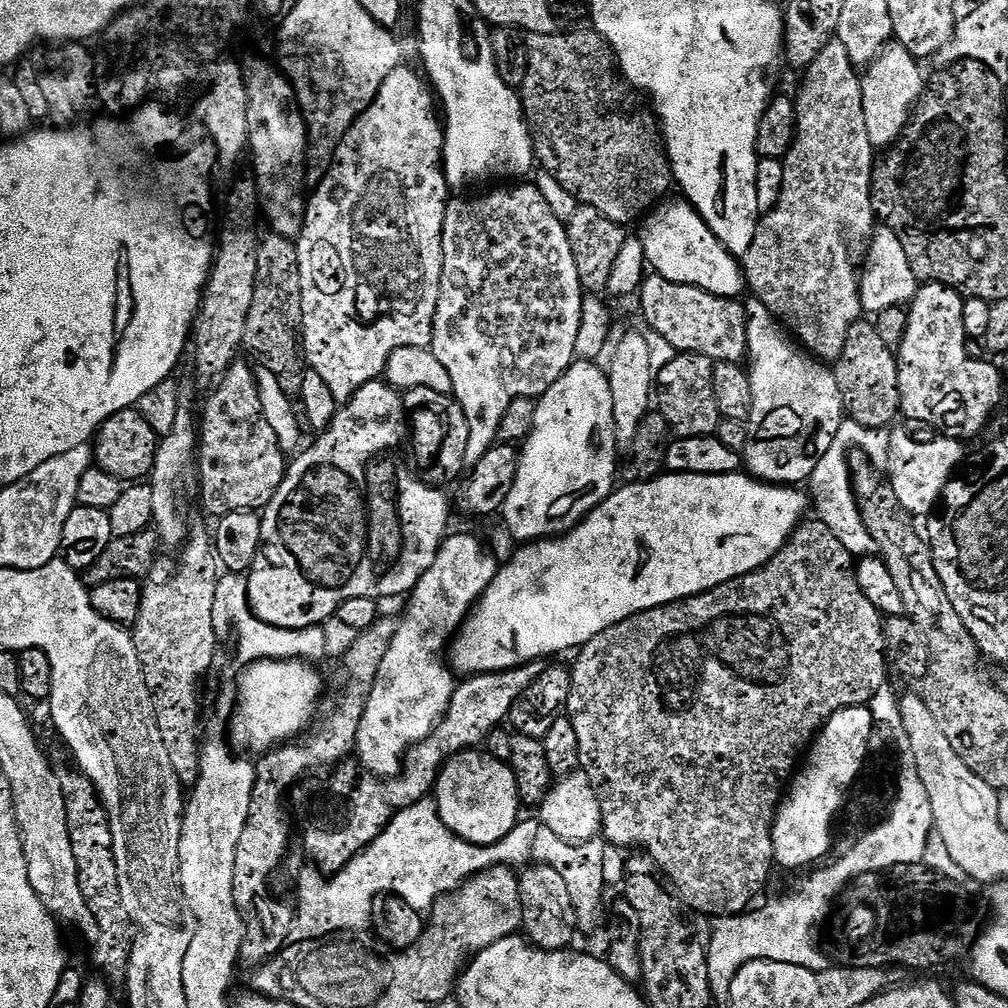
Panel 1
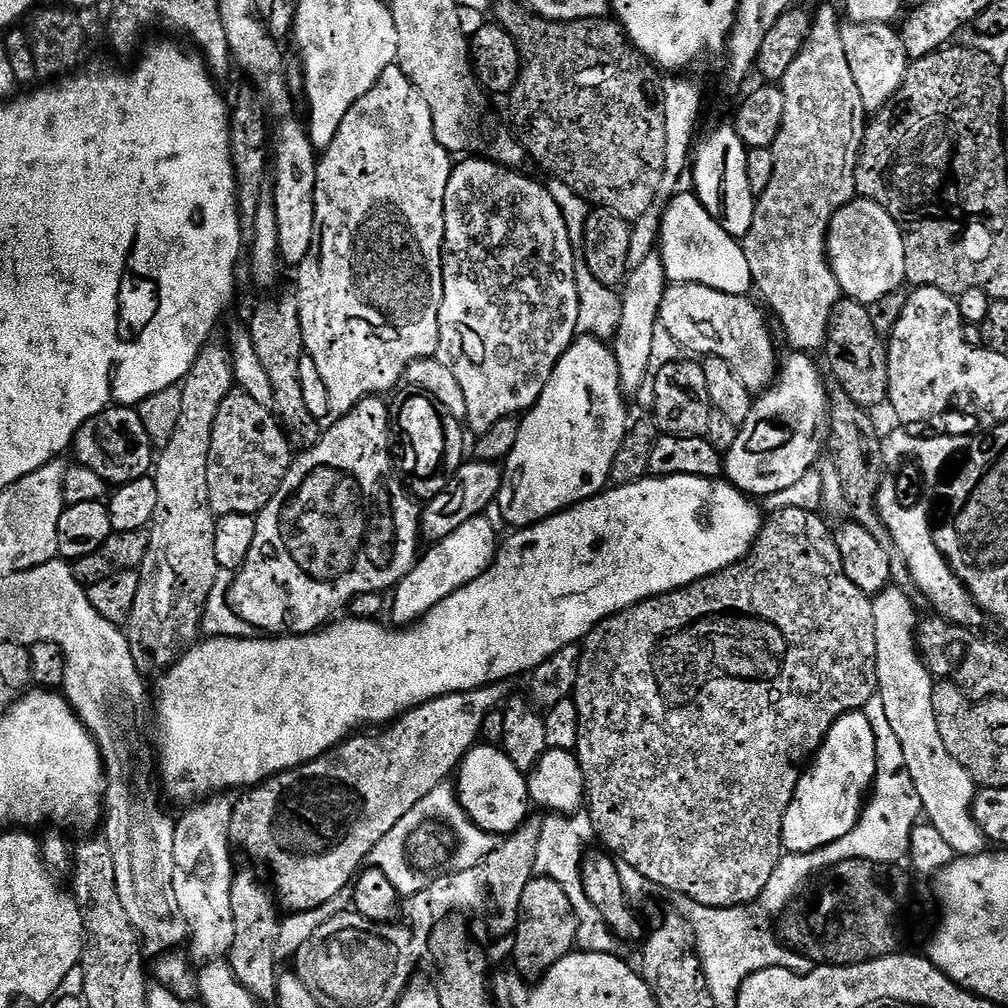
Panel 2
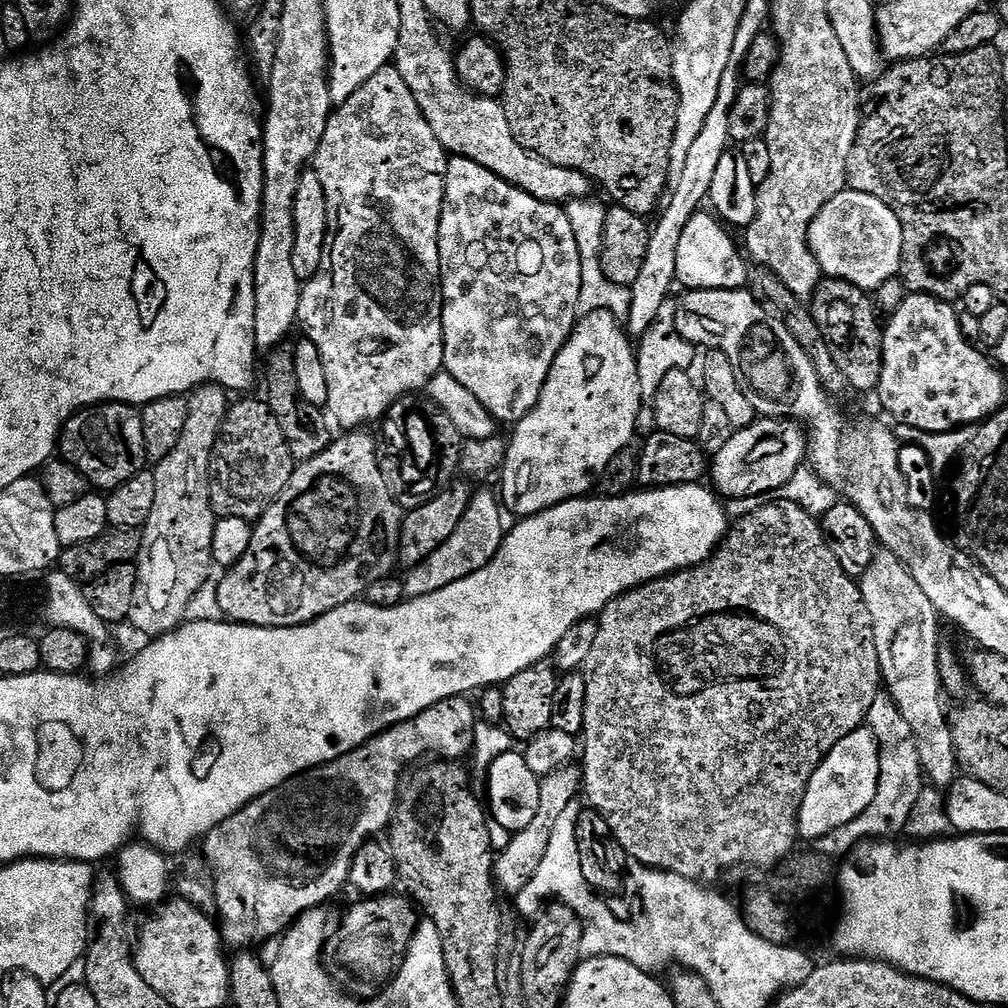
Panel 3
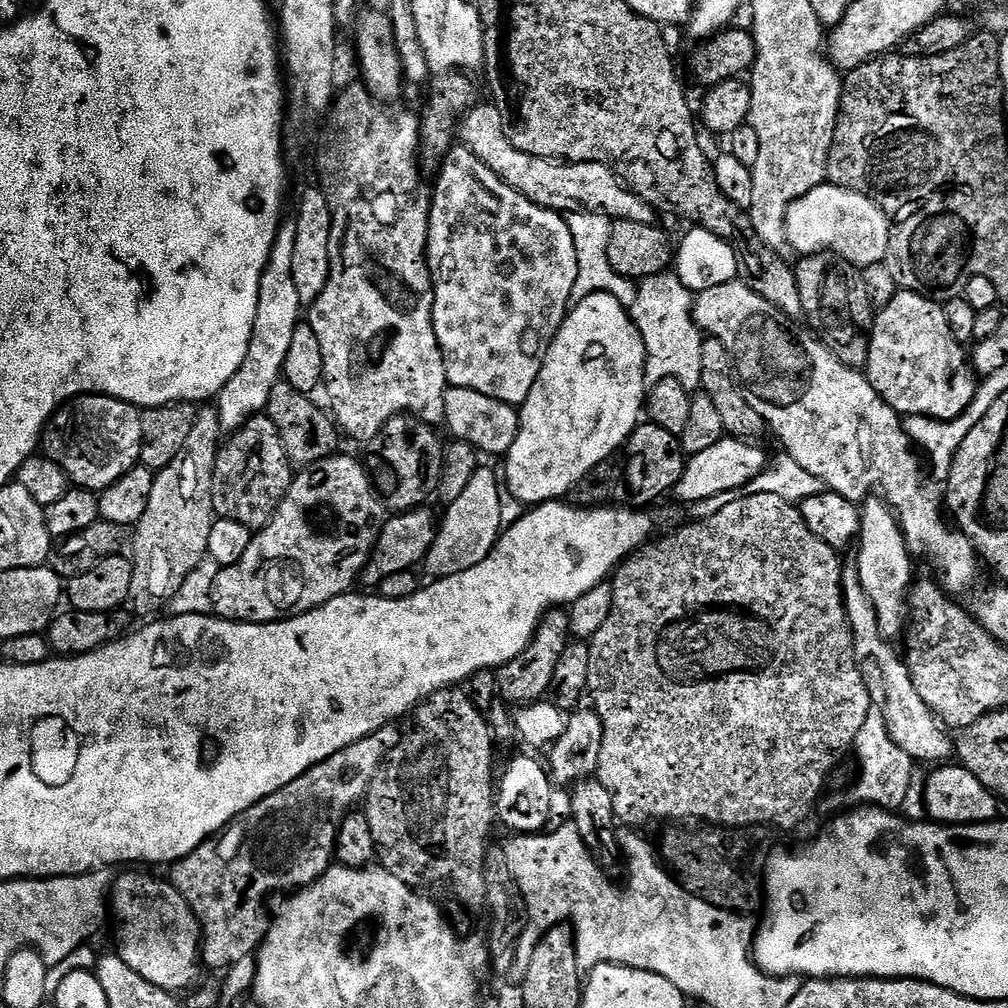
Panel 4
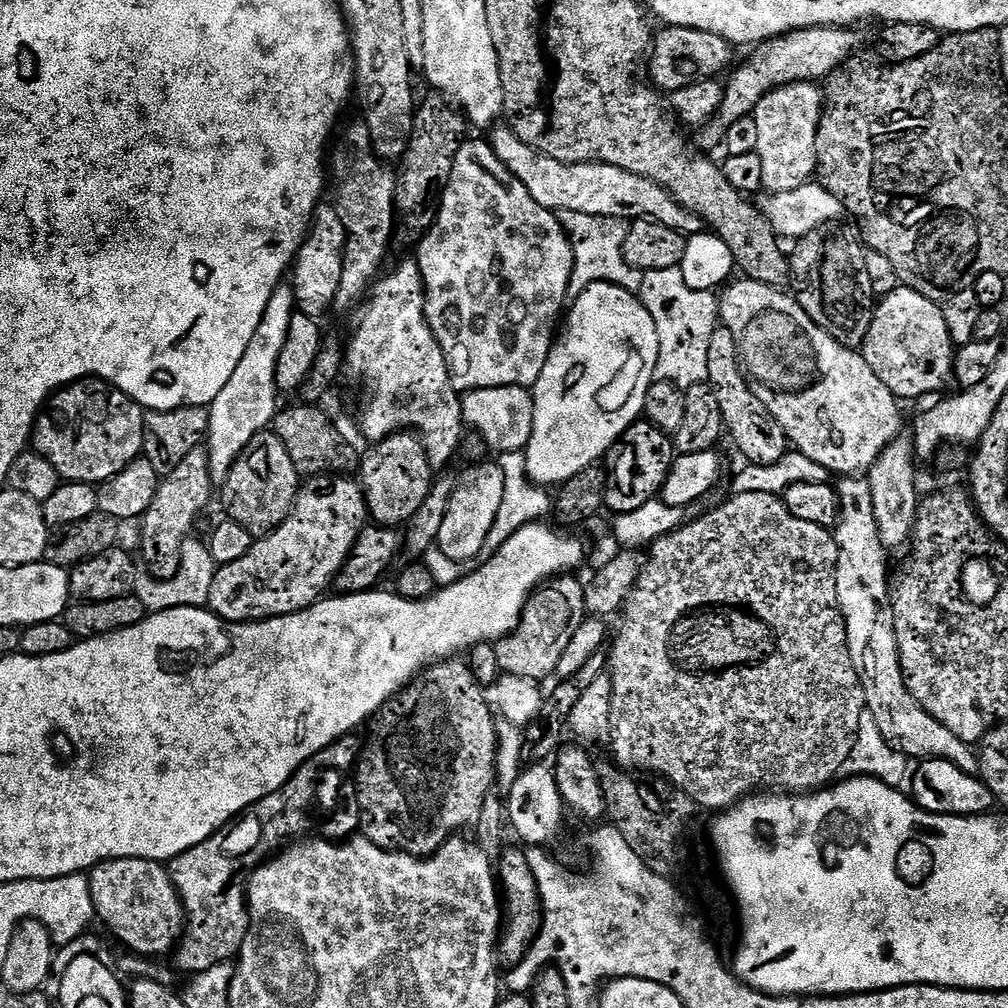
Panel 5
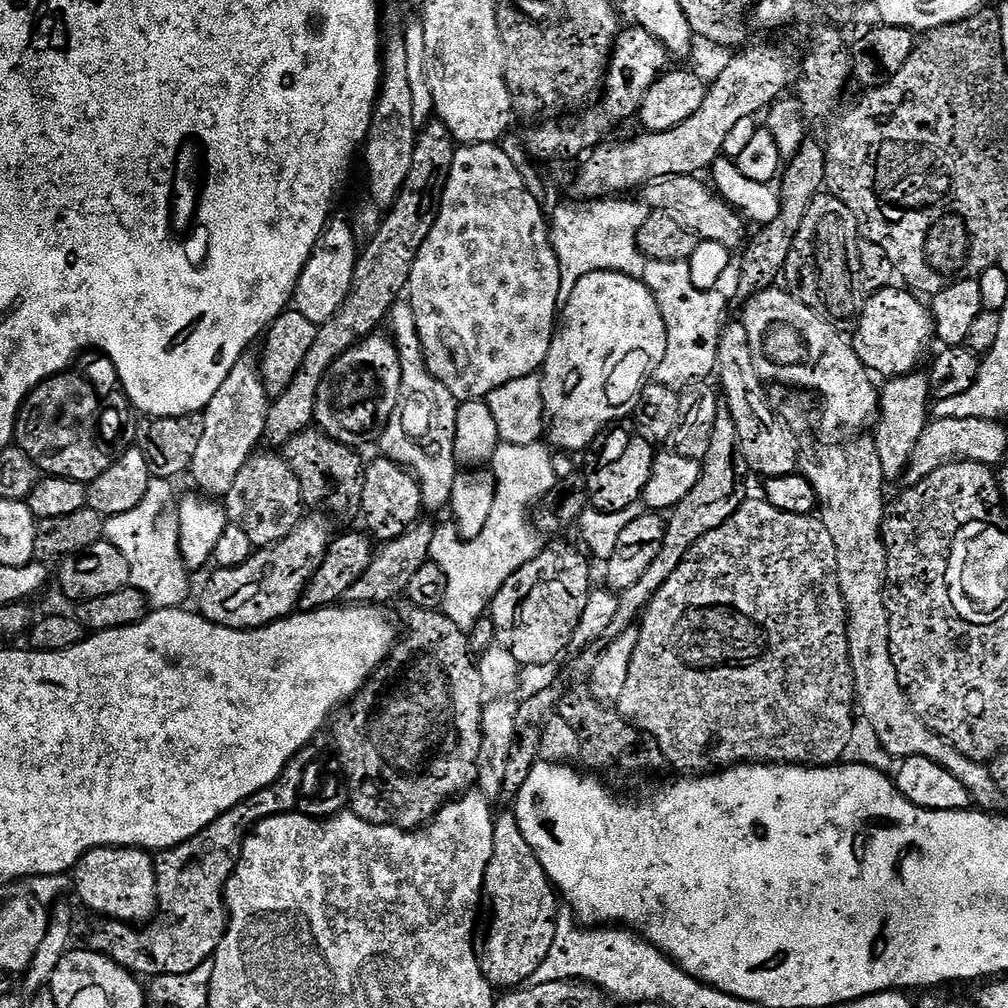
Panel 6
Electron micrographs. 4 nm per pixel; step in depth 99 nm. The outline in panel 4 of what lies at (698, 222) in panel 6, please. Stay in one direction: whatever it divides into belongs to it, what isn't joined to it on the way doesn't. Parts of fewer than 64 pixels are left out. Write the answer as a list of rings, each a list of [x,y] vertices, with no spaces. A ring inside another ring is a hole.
[[[481,103],[464,115],[458,136],[463,147],[470,149],[482,162],[486,162],[486,166],[490,166],[490,170],[494,170],[494,174],[498,174],[498,178],[505,180],[511,188],[518,190],[538,206],[551,208],[553,212],[561,214],[580,209],[599,212],[613,221],[657,223],[657,209],[643,200],[638,192],[633,192],[608,165],[547,160],[518,150],[518,146],[514,146],[514,142],[510,142],[508,137],[505,113],[501,109],[500,112],[492,104]]]

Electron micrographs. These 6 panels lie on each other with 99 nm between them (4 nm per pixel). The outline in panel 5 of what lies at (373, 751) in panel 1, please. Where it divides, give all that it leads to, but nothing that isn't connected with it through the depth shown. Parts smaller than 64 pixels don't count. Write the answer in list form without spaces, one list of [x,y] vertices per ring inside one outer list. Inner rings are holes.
[[[473,463],[464,473],[459,473],[456,489],[450,498],[450,510],[446,510],[442,530],[438,530],[436,539],[436,548],[447,560],[465,562],[474,559],[480,551],[485,551],[504,494],[504,478],[499,463],[488,463]]]

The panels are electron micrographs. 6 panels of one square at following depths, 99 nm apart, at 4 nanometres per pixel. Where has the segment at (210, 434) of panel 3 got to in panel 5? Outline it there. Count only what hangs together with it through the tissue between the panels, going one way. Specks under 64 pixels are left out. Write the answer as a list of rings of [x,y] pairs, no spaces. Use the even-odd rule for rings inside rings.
[[[203,447],[190,450],[190,454],[182,458],[178,470],[161,479],[160,488],[154,494],[154,502],[150,502],[150,510],[146,510],[142,517],[139,546],[139,551],[144,552],[144,564],[149,568],[145,569],[157,580],[169,580],[178,572],[186,541],[194,532],[192,527],[203,514],[211,496],[214,496],[214,485],[208,454]]]

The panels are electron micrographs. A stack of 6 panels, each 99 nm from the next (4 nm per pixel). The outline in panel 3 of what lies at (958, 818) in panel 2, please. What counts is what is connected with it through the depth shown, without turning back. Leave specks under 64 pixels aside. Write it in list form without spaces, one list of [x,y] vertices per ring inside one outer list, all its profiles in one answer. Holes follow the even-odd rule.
[[[887,550],[877,551],[858,583],[866,610],[870,610],[883,687],[909,724],[923,775],[936,788],[947,789],[958,775],[958,761],[946,708],[940,705],[941,621],[936,608],[926,598],[917,573],[908,569],[899,557]]]

